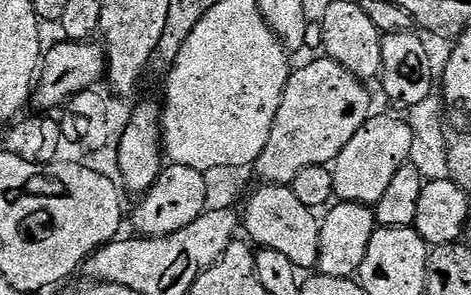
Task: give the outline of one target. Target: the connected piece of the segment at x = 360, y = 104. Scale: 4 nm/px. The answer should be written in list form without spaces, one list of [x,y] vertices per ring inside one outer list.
[[[319,56],[319,61],[310,61],[293,70],[284,87],[284,95],[280,99],[280,111],[276,111],[276,119],[272,123],[272,135],[268,135],[268,143],[264,143],[264,151],[260,151],[254,162],[253,172],[258,172],[258,181],[271,185],[293,186],[296,175],[304,171],[304,167],[317,165],[329,166],[348,147],[348,139],[360,131],[360,127],[372,115],[370,109],[370,93],[365,84],[352,76],[340,63],[329,57]]]

